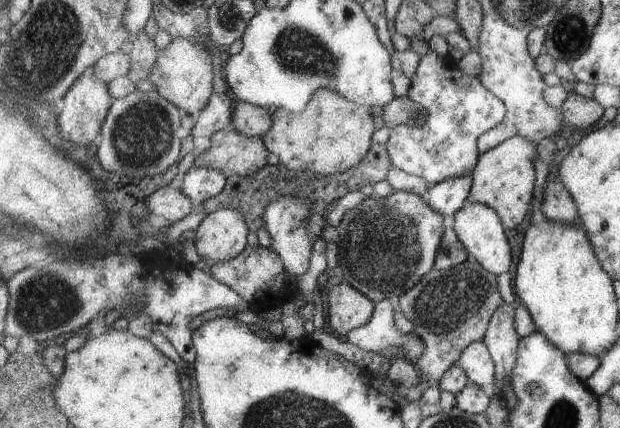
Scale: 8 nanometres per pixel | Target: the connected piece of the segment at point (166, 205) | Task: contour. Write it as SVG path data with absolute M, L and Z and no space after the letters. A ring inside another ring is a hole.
M171 185L157 189L149 201L147 209L155 216L164 218L169 224L175 224L193 213L196 204L189 196L180 190L173 189Z

